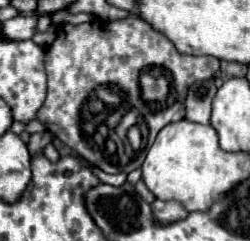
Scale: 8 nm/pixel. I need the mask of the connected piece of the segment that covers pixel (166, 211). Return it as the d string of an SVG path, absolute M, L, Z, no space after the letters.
M156 199L152 203L152 215L154 215L156 223L168 225L168 223L186 219L188 211L178 201L160 201L160 199Z

